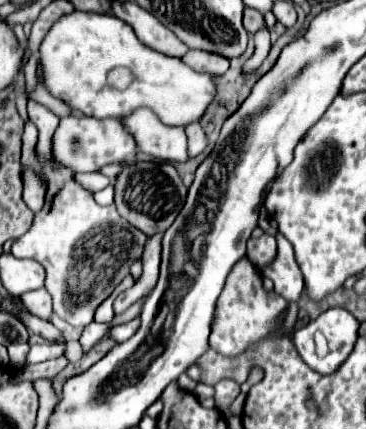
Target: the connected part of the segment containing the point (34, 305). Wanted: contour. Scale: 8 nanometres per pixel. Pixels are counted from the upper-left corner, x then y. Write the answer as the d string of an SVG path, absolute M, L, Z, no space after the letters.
M31 290L31 292L21 296L21 302L31 314L35 314L43 320L51 320L51 316L53 316L51 296L45 290Z

